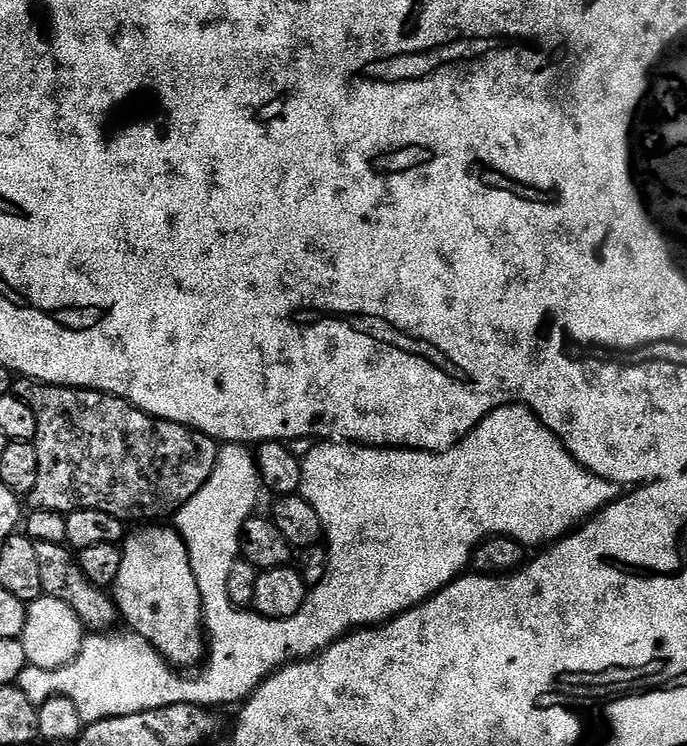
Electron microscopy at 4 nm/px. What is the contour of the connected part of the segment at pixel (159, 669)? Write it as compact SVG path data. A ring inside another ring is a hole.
M507 404L498 410L494 410L465 440L460 440L454 447L448 448L444 452L417 452L411 448L374 448L351 442L320 442L315 446L317 448L310 449L308 453L303 453L302 456L300 492L304 500L310 502L310 506L314 506L314 510L318 510L318 518L322 518L326 547L328 549L328 573L322 583L315 585L309 591L308 597L304 599L302 610L298 610L298 614L294 614L285 620L271 620L260 615L255 610L237 610L230 602L230 594L226 594L226 578L230 574L230 566L236 560L241 559L242 556L244 524L247 520L251 520L254 515L252 507L256 504L256 492L252 489L251 480L255 481L258 473L253 457L245 445L224 444L216 453L214 474L210 474L206 486L202 486L202 490L198 490L198 494L194 494L194 498L190 498L190 502L186 502L186 506L182 506L182 510L176 513L174 517L174 527L184 540L184 545L190 558L190 566L194 570L194 582L198 582L202 606L204 607L206 663L203 667L195 674L185 675L188 677L183 680L180 677L183 675L173 668L154 646L150 646L150 642L146 642L146 638L142 638L131 630L123 630L124 632L113 630L107 634L85 635L84 645L78 654L78 658L74 658L74 662L70 662L58 670L42 670L41 668L31 666L24 668L22 674L16 679L15 687L20 688L22 694L26 694L26 698L30 698L30 702L34 702L37 706L45 704L47 700L55 696L70 698L70 702L74 702L74 706L78 706L78 714L82 714L85 725L90 725L106 718L114 718L115 716L138 714L146 710L158 710L162 706L197 704L200 708L216 710L219 709L219 704L237 703L236 705L239 705L255 692L257 686L263 680L267 680L272 673L277 672L284 665L298 660L307 660L323 652L324 649L329 648L335 640L342 640L345 636L362 628L383 625L391 620L393 616L400 616L412 608L417 608L432 596L437 596L446 585L452 584L455 580L465 575L466 569L471 565L472 554L475 552L476 547L482 541L491 538L491 536L508 536L525 546L531 546L531 544L544 546L549 542L558 541L563 536L568 535L577 526L591 520L596 513L601 512L606 505L614 503L618 498L617 485L611 484L606 478L595 476L590 470L583 468L566 450L564 443L525 404Z

